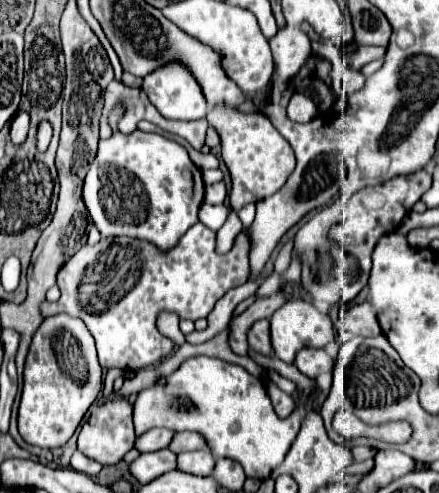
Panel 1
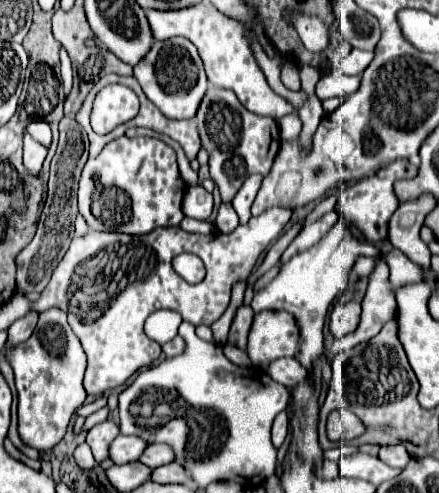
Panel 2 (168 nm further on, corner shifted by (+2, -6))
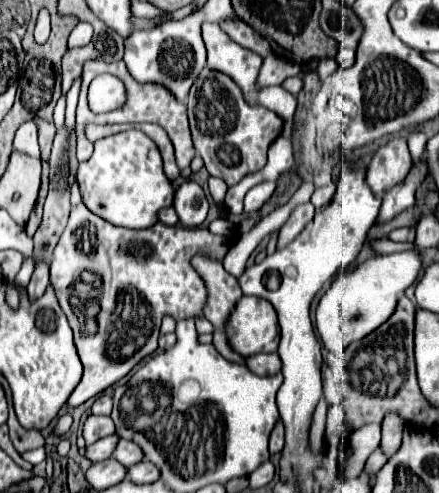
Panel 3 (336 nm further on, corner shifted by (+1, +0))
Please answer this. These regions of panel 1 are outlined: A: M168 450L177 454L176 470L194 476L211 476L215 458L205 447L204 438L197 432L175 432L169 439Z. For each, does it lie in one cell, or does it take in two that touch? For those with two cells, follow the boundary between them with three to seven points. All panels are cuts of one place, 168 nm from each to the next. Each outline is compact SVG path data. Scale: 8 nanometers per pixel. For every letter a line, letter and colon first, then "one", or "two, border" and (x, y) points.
A: two, border (205, 448), (184, 451), (177, 455)

